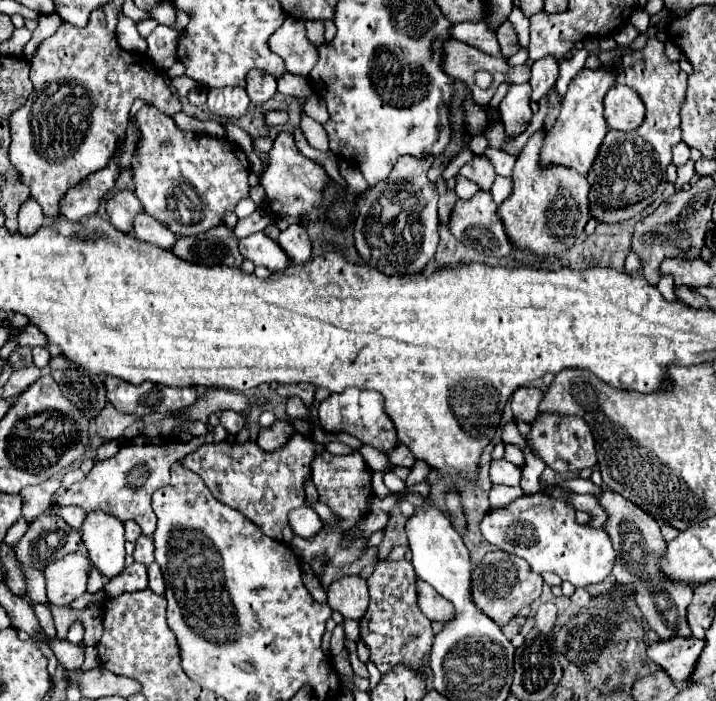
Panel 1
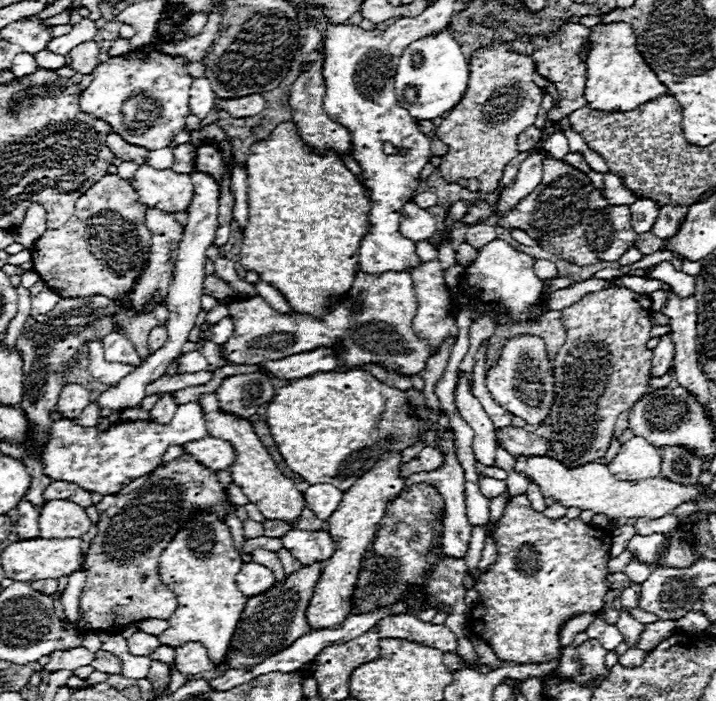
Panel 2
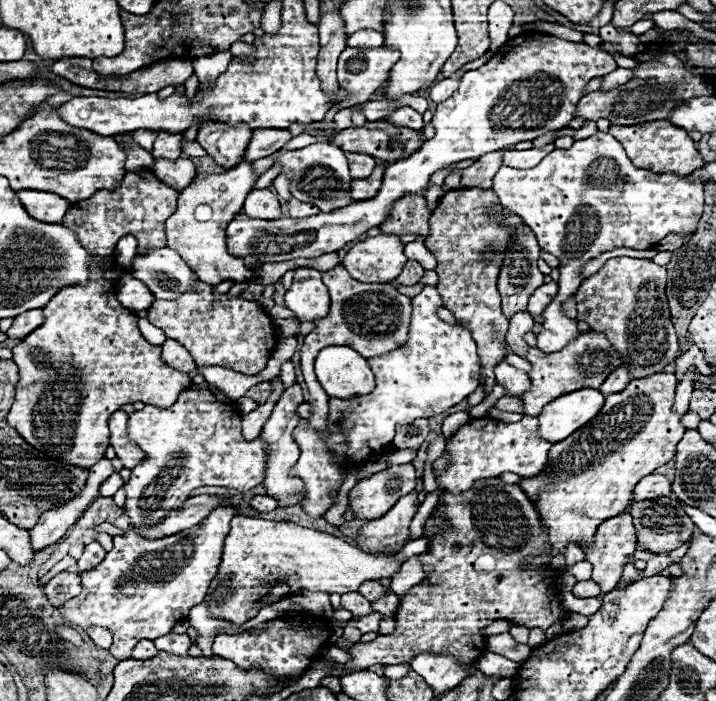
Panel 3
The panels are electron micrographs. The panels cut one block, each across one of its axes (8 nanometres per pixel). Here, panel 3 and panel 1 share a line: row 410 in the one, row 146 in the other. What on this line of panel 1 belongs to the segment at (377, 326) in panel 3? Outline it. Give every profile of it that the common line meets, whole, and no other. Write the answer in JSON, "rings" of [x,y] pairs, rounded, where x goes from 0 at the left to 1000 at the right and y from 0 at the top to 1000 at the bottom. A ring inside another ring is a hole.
{"rings":[[[422,163],[422,171],[419,171],[419,185],[425,188],[430,205],[441,214],[458,214],[458,194],[453,191],[453,183],[450,177],[444,177],[441,171],[436,171],[433,165]]]}

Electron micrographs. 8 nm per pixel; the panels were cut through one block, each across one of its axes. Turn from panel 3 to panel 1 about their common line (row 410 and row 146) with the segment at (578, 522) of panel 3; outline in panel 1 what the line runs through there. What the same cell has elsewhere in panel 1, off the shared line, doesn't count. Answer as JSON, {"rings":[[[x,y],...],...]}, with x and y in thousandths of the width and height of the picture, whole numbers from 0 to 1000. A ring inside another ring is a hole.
{"rings":[[[908,54],[905,63],[895,71],[885,71],[874,77],[869,84],[869,117],[877,120],[891,137],[897,140],[902,151],[899,174],[883,185],[866,191],[863,185],[849,185],[835,220],[832,231],[827,234],[827,243],[818,248],[818,257],[824,262],[824,308],[844,320],[863,320],[872,314],[885,311],[897,300],[902,300],[913,285],[919,285],[930,268],[930,240],[939,231],[939,208],[953,203],[950,191],[950,151],[955,148],[955,134],[961,126],[961,106],[950,100],[944,88],[933,88],[929,78],[927,61]]]}

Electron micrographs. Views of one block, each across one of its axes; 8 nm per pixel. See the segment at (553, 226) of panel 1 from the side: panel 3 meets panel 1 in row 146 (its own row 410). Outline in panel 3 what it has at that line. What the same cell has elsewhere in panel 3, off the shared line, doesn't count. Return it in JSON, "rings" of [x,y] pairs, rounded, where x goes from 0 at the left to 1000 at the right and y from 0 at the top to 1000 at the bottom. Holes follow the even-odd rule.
{"rings":[[[832,474],[810,476],[782,502],[771,502],[771,505],[763,505],[763,502],[754,502],[751,496],[737,494],[735,514],[743,519],[743,528],[740,528],[743,551],[740,551],[740,556],[735,556],[729,562],[732,591],[737,591],[737,593],[751,593],[763,576],[768,576],[771,571],[777,571],[779,565],[788,565],[793,559],[821,553],[821,551],[838,553],[844,536],[849,536],[849,531],[855,531],[855,525],[866,522],[866,508],[855,496],[855,491],[844,482],[844,476],[832,476]]]}

